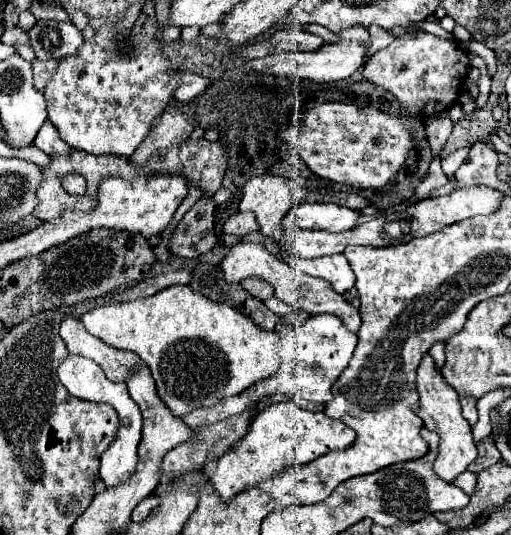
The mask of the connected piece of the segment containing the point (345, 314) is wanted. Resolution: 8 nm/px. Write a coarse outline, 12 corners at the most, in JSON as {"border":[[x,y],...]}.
{"border":[[239,243],[221,261],[225,281],[267,281],[279,301],[337,315],[359,331],[359,311],[327,281],[277,261],[261,243]]}

